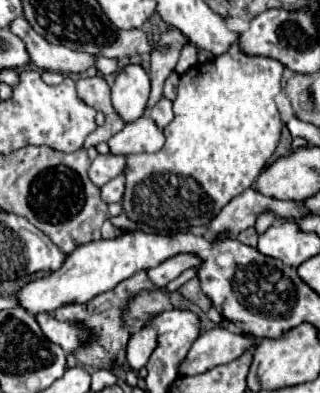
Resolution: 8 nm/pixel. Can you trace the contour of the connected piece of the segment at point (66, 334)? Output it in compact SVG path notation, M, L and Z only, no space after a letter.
M38 314L36 320L44 336L68 354L78 352L78 344L86 340L86 328L78 328L78 324L62 324L62 320L54 320L50 314Z

